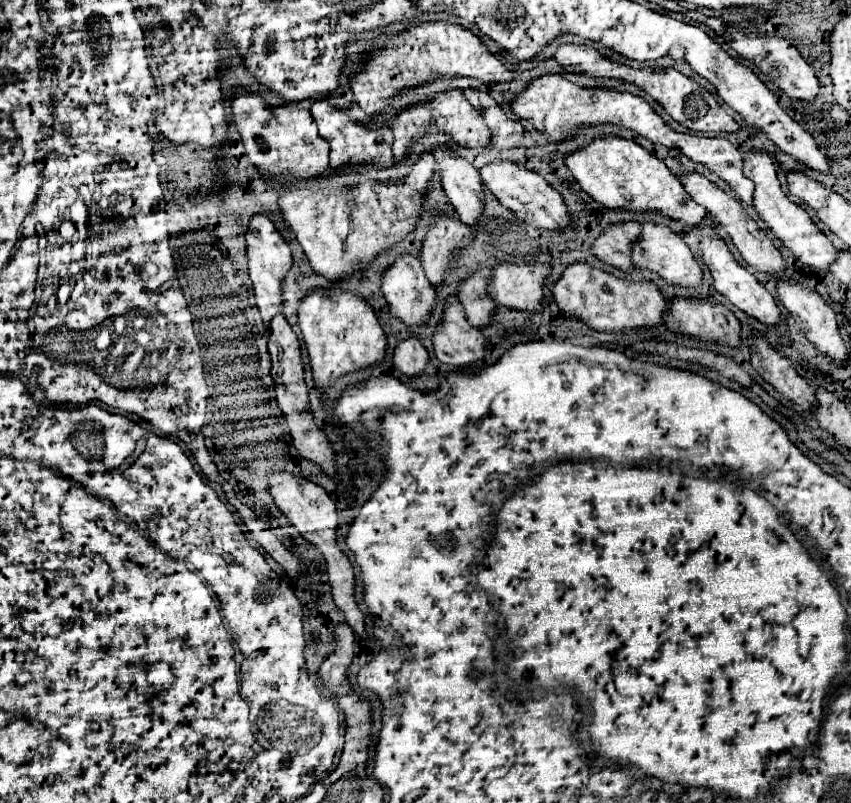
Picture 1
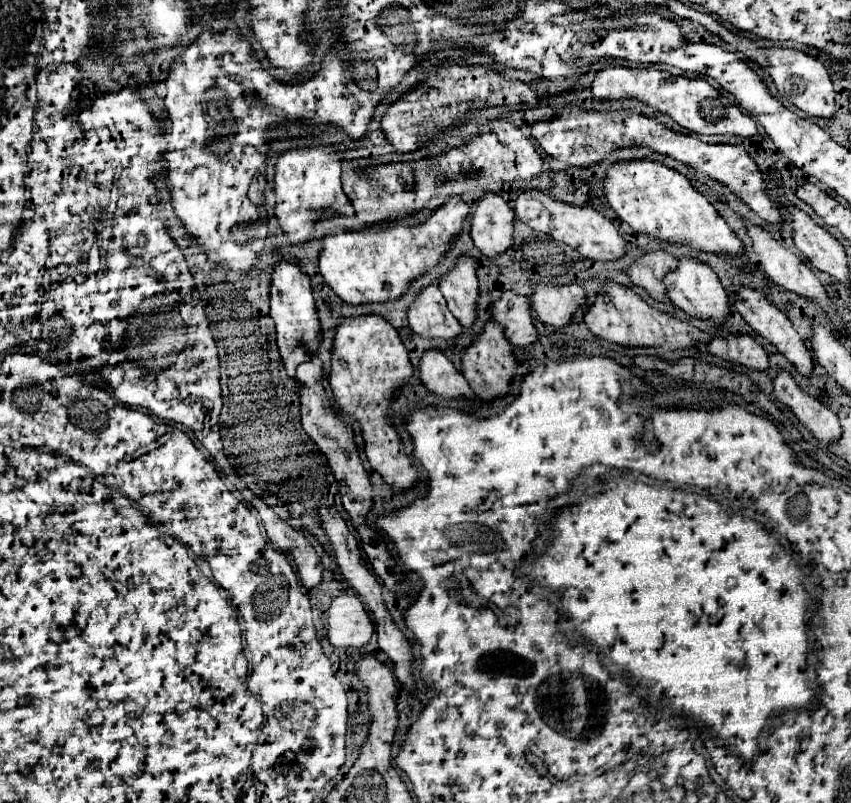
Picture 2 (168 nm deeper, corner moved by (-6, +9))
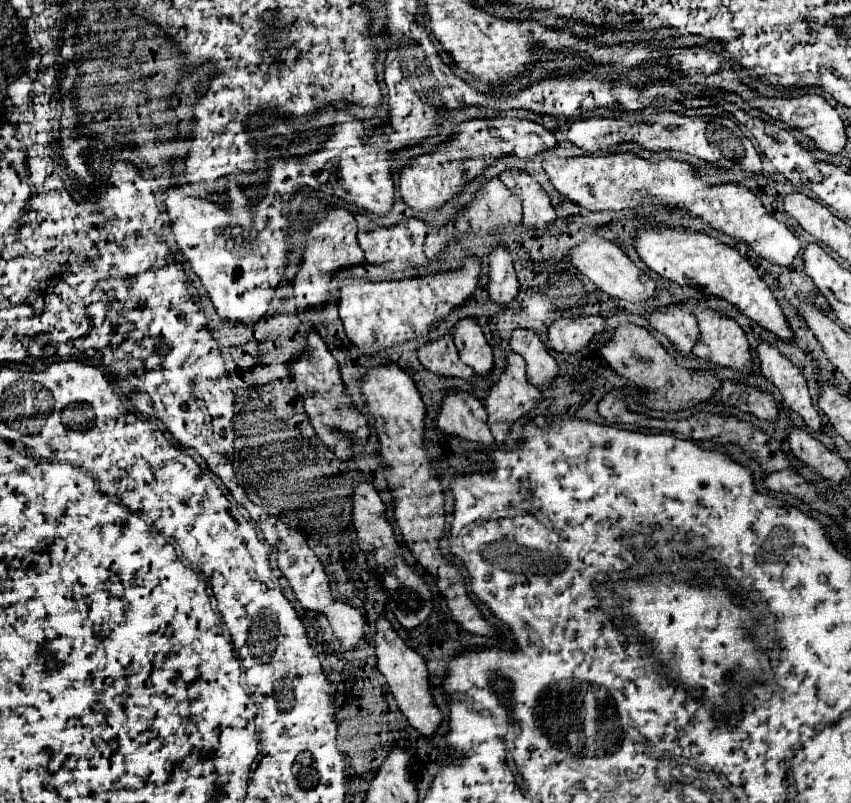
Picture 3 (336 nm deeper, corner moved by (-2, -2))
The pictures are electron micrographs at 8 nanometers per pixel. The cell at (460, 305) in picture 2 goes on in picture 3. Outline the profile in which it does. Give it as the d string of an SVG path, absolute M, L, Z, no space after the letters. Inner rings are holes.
M463 318L453 328L453 340L459 358L469 364L477 374L487 374L493 368L491 346L487 344L477 318Z

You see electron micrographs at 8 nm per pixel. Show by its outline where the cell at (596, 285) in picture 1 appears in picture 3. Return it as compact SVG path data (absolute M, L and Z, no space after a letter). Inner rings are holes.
M621 324L615 328L613 336L599 346L601 356L607 364L629 382L637 384L649 392L647 404L657 410L683 410L697 402L709 400L713 392L721 386L719 376L713 370L687 370L679 368L677 360L655 340L655 336L637 324Z

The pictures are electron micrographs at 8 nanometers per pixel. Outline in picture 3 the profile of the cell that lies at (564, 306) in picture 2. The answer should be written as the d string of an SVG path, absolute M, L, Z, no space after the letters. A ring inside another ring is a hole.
M579 316L569 320L555 320L549 326L549 346L557 352L575 354L583 350L595 334L603 330L601 316Z

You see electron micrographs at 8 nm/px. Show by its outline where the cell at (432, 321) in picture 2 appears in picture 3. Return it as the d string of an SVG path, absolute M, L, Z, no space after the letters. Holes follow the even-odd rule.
M445 334L439 340L431 340L431 342L423 344L417 350L417 356L419 356L419 362L427 370L431 370L439 376L461 376L461 378L473 376L473 368L459 362L459 354L457 354L451 334Z

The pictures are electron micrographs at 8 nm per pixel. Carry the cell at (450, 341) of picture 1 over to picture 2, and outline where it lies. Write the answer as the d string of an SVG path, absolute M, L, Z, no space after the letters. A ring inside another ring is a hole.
M495 321L487 323L485 333L477 339L477 343L473 343L463 353L463 377L469 381L471 389L475 391L479 401L483 401L483 403L491 403L495 397L509 395L511 381L517 373L517 367L519 367L519 363L515 359L515 353L513 353L509 339L505 337L505 329Z

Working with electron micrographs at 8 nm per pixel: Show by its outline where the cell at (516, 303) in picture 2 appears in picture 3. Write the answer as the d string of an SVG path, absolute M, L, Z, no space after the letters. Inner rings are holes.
M527 328L513 330L513 336L509 338L509 346L513 352L523 356L527 364L527 378L533 386L545 386L559 374L555 360L549 356L543 342L533 330Z

